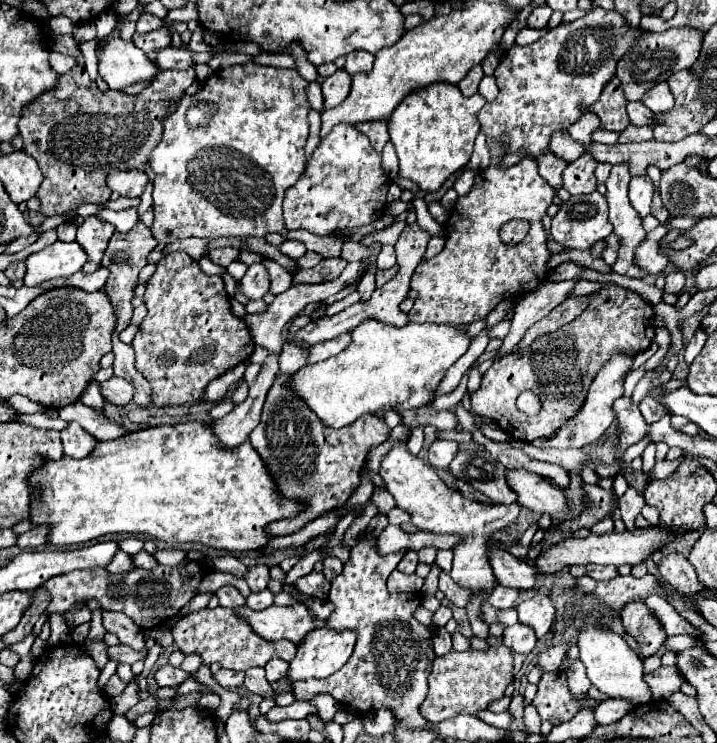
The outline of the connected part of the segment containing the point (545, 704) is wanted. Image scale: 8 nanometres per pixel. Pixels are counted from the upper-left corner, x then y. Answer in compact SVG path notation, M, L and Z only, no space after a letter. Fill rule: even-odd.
M553 671L553 673L545 673L541 677L541 681L537 683L537 695L533 699L533 705L543 721L561 725L561 723L573 719L575 713L583 707L595 709L599 705L599 701L591 699L589 695L585 695L581 699L575 697L569 691L565 671Z

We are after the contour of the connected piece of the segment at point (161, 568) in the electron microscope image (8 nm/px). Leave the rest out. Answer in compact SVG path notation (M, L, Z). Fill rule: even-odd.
M183 559L175 567L165 567L165 565L155 565L153 569L133 567L131 571L125 571L119 575L111 575L109 571L101 567L85 569L85 571L71 571L65 575L57 575L45 583L45 589L53 597L49 609L45 611L45 617L49 617L51 613L65 615L65 611L69 611L73 605L95 599L107 611L125 613L141 629L155 629L163 625L169 617L177 615L179 609L185 607L197 595L199 583L207 575L207 571L209 571L207 565L189 561L189 559Z

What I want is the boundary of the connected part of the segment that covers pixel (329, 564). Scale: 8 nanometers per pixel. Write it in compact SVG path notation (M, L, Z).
M327 557L323 563L325 563L323 575L325 575L327 579L335 579L339 573L342 573L343 563L339 561L339 559L335 559L335 557Z

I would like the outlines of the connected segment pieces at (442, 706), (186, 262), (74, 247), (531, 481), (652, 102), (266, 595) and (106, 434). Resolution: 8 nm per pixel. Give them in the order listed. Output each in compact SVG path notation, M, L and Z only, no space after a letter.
M505 645L487 647L485 651L467 649L467 651L449 651L443 657L433 661L429 673L429 693L419 707L419 713L429 723L441 723L455 715L475 715L477 711L487 709L487 705L503 697L507 685L513 681L513 655Z
M169 253L159 261L157 271L149 279L143 299L147 305L147 317L139 325L139 331L131 345L135 349L135 367L149 381L151 403L157 407L195 403L203 395L209 381L243 363L255 347L245 321L231 313L223 279L217 275L205 275L199 269L199 263L187 253Z
M55 241L53 245L49 245L37 253L31 253L25 259L27 271L25 271L23 281L27 287L33 287L33 285L49 281L49 279L69 277L69 275L81 271L85 259L87 259L87 255L77 241L73 241L73 243Z
M505 469L505 479L517 493L517 503L521 507L547 513L551 517L561 517L565 511L569 511L563 491L541 475L525 469Z
M657 83L641 97L641 103L647 105L653 113L667 113L669 109L673 109L673 95L669 91L669 85Z
M263 589L261 593L251 593L247 597L247 605L251 609L265 609L265 607L271 607L273 605L273 593L269 589Z
M75 401L71 405L65 405L65 409L59 409L59 417L65 421L77 421L81 427L85 427L85 431L93 433L99 441L115 439L115 437L127 433L121 425L111 423L105 415L91 411L81 401Z

